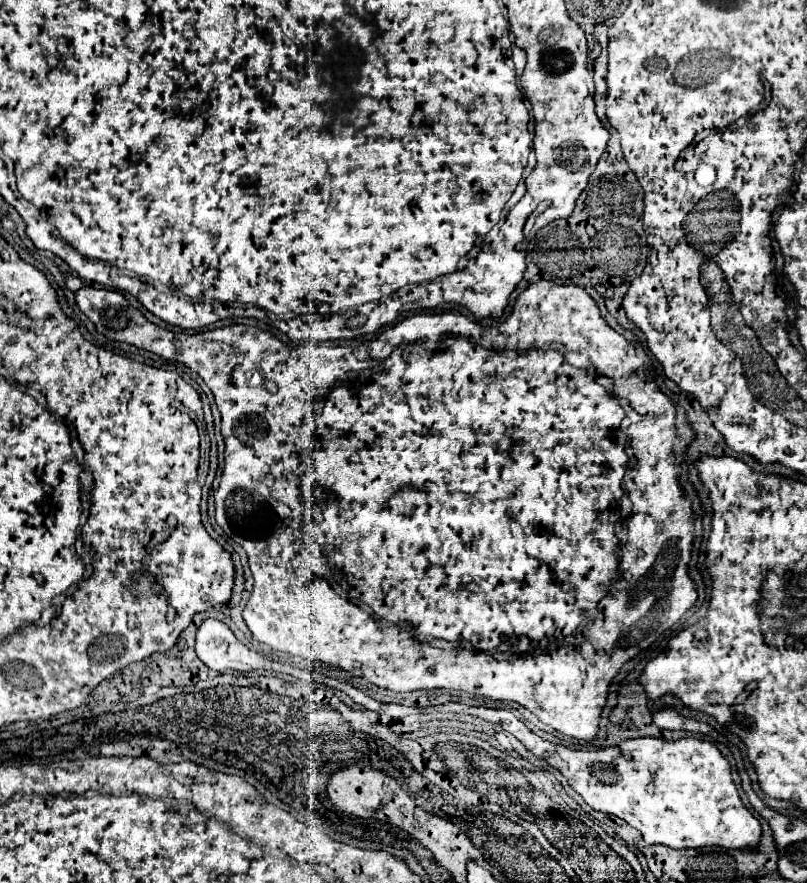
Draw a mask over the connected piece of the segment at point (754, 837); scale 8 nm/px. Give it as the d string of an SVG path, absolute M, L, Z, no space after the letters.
M519 721L509 725L509 731L531 753L559 769L589 807L627 821L643 833L647 843L661 843L671 849L717 845L759 853L761 823L743 807L729 761L707 739L687 739L693 743L687 745L687 751L685 739L667 741L661 737L629 739L619 747L599 751L577 751L535 735Z

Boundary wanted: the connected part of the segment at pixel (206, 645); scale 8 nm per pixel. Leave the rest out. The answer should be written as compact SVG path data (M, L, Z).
M207 619L197 631L197 645L195 651L199 659L213 671L241 671L249 673L255 669L273 669L279 671L279 663L273 663L255 651L249 651L243 643L237 641L233 631L217 621Z

